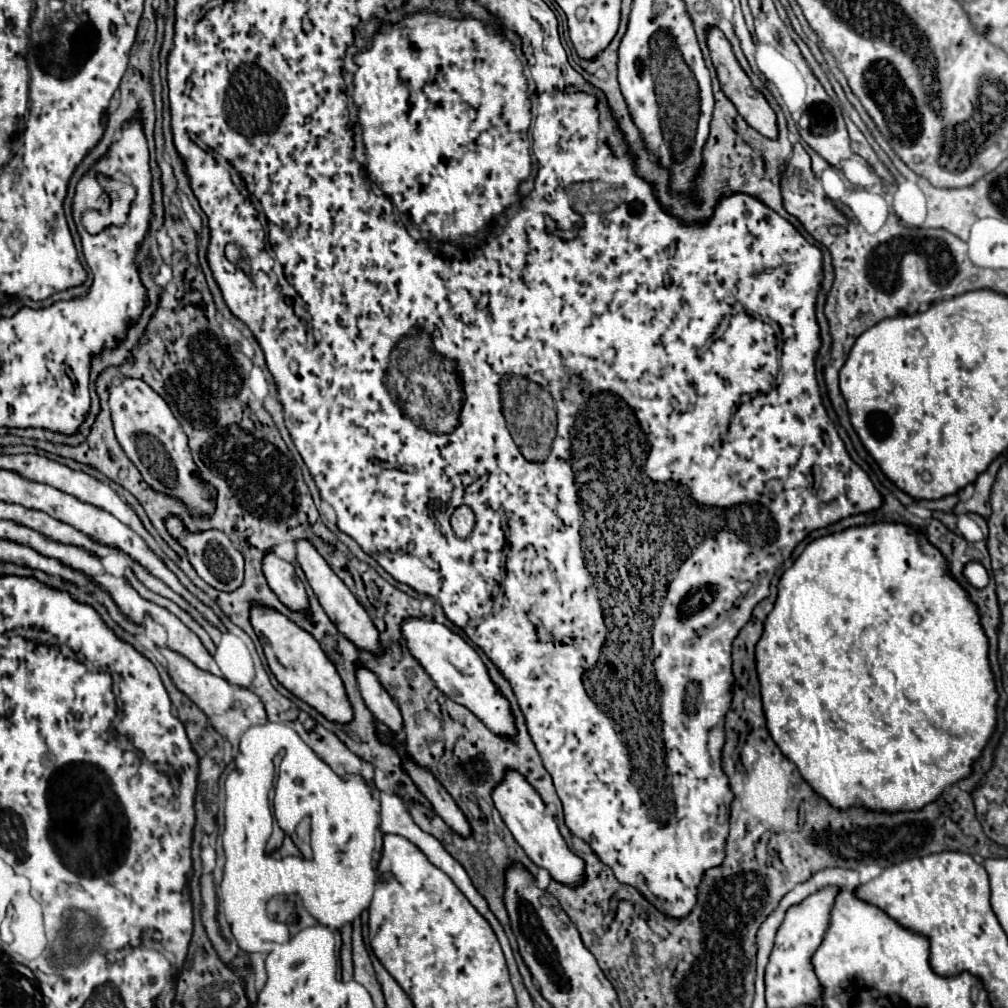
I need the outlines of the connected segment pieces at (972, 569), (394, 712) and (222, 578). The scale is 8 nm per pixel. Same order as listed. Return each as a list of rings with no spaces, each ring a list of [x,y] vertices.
[[[970,562],[970,564],[964,568],[964,576],[966,576],[966,580],[968,580],[972,586],[976,586],[976,588],[988,586],[988,580],[990,580],[986,568],[984,568],[982,564],[978,564],[978,562]]]
[[[356,666],[356,680],[360,694],[368,706],[368,710],[374,714],[378,722],[388,726],[394,732],[402,732],[402,716],[396,706],[396,702],[390,698],[390,694],[380,684],[378,676],[368,670],[366,666]]]
[[[174,514],[166,516],[164,524],[166,524],[168,532],[178,540],[178,544],[186,550],[190,564],[194,566],[194,570],[198,572],[198,576],[202,580],[206,580],[216,590],[224,590],[224,592],[232,592],[232,590],[236,590],[242,584],[242,578],[244,578],[244,558],[236,550],[236,546],[228,540],[226,534],[222,534],[220,530],[190,532],[186,528],[186,524],[182,522],[182,518],[178,518]]]

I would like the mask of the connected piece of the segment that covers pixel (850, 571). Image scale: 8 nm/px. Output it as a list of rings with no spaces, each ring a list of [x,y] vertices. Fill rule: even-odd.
[[[876,522],[876,524],[870,524],[870,526],[850,526],[842,532],[820,536],[820,538],[812,540],[802,550],[802,554],[796,558],[796,562],[782,574],[782,578],[778,582],[778,598],[776,598],[774,608],[770,610],[768,618],[766,618],[762,638],[758,640],[758,646],[756,646],[756,670],[758,670],[758,680],[760,680],[760,694],[762,694],[762,704],[764,704],[766,728],[770,730],[770,736],[774,738],[774,742],[782,750],[782,754],[798,766],[802,778],[810,784],[810,788],[816,794],[820,794],[822,798],[826,798],[834,808],[848,810],[850,806],[866,806],[866,810],[922,810],[922,806],[928,806],[930,802],[934,802],[934,798],[938,798],[938,794],[942,794],[942,790],[946,790],[946,786],[952,786],[954,782],[960,782],[962,778],[966,778],[966,774],[970,774],[974,762],[980,758],[984,746],[988,744],[990,736],[996,730],[998,692],[996,692],[996,682],[994,682],[994,674],[992,674],[988,660],[988,650],[988,638],[986,638],[986,634],[980,626],[978,606],[970,600],[968,592],[958,582],[954,582],[954,578],[946,578],[946,558],[942,558],[942,552],[936,546],[930,546],[930,542],[926,542],[926,536],[922,532],[916,532],[910,526],[898,524],[898,522]],[[914,614],[920,616],[918,624],[914,624],[914,620],[912,620]]]

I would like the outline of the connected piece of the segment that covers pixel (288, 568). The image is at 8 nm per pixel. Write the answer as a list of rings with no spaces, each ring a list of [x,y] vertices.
[[[266,550],[262,560],[262,572],[268,580],[268,586],[274,590],[274,594],[280,598],[282,604],[286,604],[290,610],[306,610],[308,608],[308,596],[302,586],[302,582],[296,576],[296,570],[290,562],[278,558],[274,550]]]

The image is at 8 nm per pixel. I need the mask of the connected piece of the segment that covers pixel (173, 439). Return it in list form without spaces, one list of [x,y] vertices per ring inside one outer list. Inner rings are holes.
[[[124,378],[122,384],[112,384],[108,388],[108,404],[116,438],[142,478],[154,490],[180,498],[194,516],[210,514],[214,510],[212,498],[216,490],[198,478],[198,468],[188,450],[188,438],[164,398],[138,378]]]

